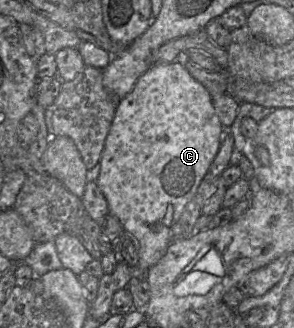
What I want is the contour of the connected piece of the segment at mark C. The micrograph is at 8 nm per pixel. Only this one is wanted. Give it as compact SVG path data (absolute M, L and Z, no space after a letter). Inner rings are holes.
M179 61L171 63L153 64L144 72L134 83L132 88L118 100L110 123L108 133L104 141L104 147L101 152L99 166L100 171L96 183L103 193L109 213L115 216L123 227L123 230L131 233L139 243L137 269L133 269L133 275L145 275L145 272L155 265L164 255L170 242L170 231L173 224L180 218L185 206L195 195L202 179L208 172L216 154L220 149L222 136L224 134L222 125L213 105L213 97L209 91L188 72L186 67ZM172 204L174 212L167 213L167 206Z

